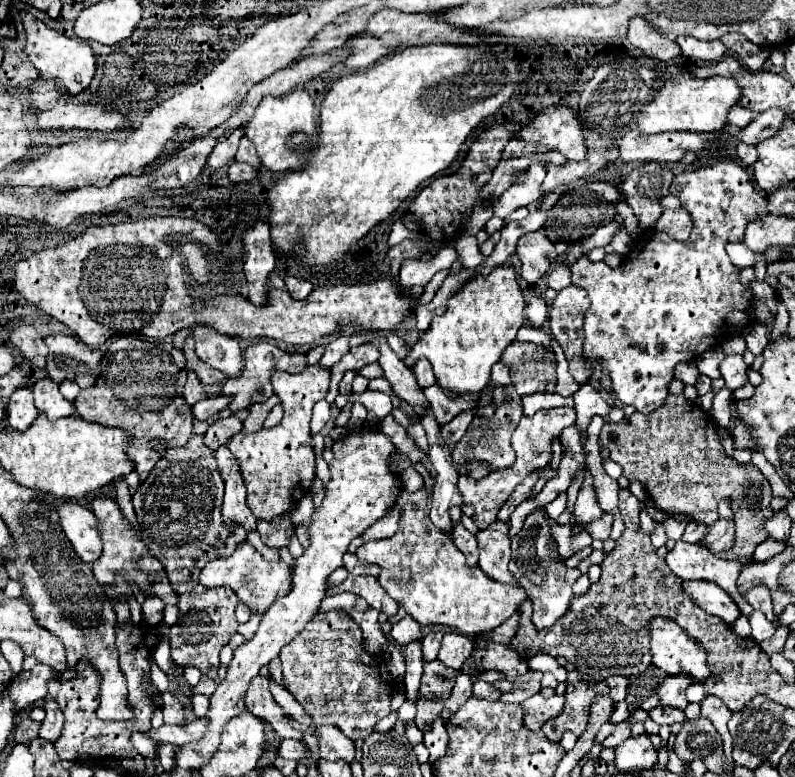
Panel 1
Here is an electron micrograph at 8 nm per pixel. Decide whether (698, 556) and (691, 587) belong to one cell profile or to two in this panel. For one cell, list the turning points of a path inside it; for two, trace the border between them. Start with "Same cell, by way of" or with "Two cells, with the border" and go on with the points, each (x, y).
Two cells, with the border (683, 581), (707, 580), (715, 582), (733, 598), (740, 608), (741, 614)

